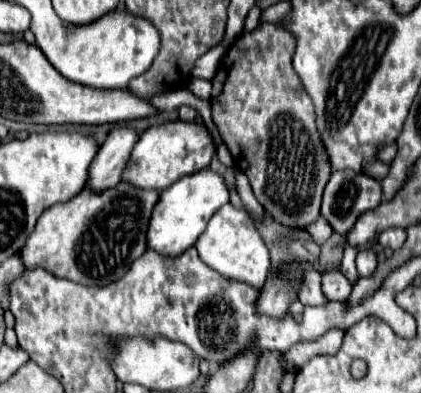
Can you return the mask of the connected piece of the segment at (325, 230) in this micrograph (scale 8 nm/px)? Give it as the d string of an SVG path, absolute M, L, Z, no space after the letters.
M315 220L315 222L311 222L311 224L307 224L305 226L305 232L317 242L317 244L323 244L323 242L327 242L327 238L333 234L333 230L331 230L331 226L325 222L325 220Z

